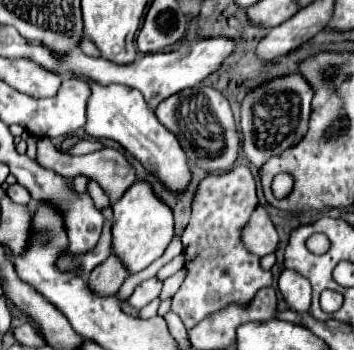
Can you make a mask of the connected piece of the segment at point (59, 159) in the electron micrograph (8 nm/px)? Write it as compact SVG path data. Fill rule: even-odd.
M38 139L38 153L36 153L36 163L48 167L50 171L58 171L58 175L64 175L66 179L68 177L76 177L76 175L86 175L86 177L92 177L94 181L100 183L100 187L106 191L106 195L110 197L110 201L114 203L134 181L136 181L136 169L128 163L128 159L116 151L116 149L102 149L102 151L94 151L94 153L88 153L88 155L68 155L68 153L62 153L58 151L50 139Z

